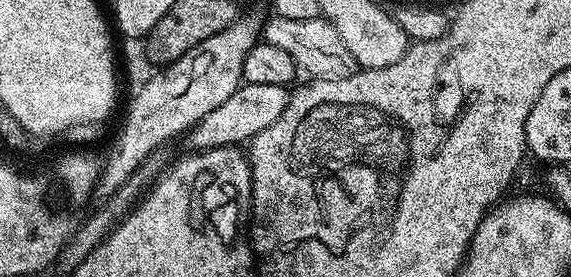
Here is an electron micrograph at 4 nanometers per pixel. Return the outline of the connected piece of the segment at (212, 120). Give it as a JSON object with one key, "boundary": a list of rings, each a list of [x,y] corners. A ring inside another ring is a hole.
{"boundary":[[[245,82],[224,104],[219,104],[219,108],[215,108],[215,112],[207,112],[207,116],[203,116],[203,120],[199,120],[196,126],[188,131],[187,139],[189,138],[190,144],[193,145],[192,149],[197,152],[214,150],[216,146],[240,147],[242,144],[248,144],[252,142],[256,134],[263,132],[265,128],[271,128],[271,124],[275,124],[275,120],[279,120],[279,116],[283,116],[289,103],[289,95],[290,91],[283,86]]]}

